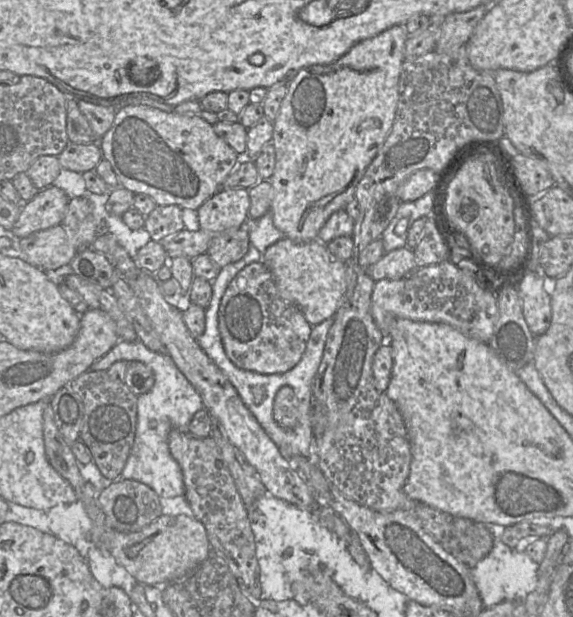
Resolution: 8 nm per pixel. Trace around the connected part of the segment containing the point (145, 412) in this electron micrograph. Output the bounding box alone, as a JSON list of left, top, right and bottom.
[88,339,204,497]

